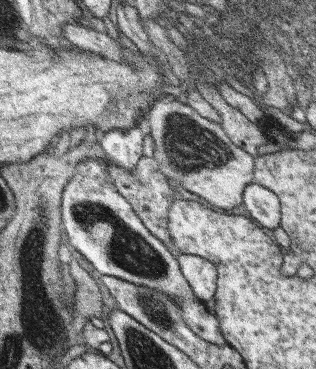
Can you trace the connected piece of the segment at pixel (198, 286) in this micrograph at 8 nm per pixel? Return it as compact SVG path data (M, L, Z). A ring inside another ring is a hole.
M180 254L175 257L182 270L183 277L191 287L193 296L200 302L208 301L215 296L215 280L218 278L216 266L203 257Z

